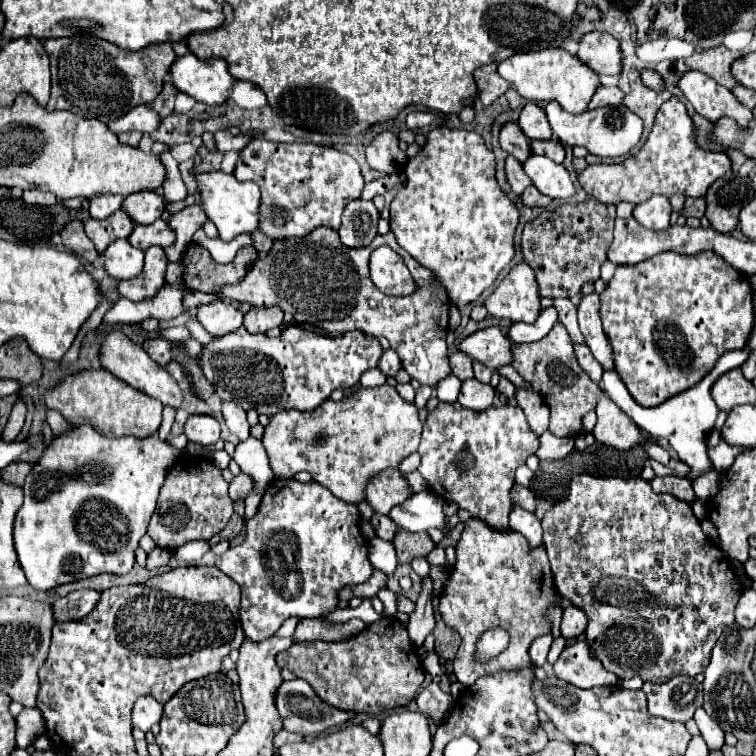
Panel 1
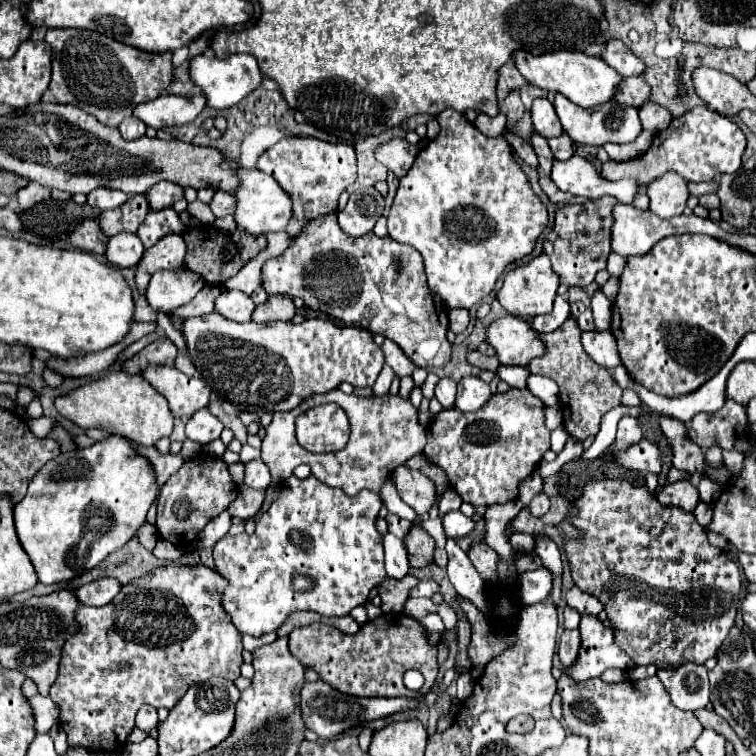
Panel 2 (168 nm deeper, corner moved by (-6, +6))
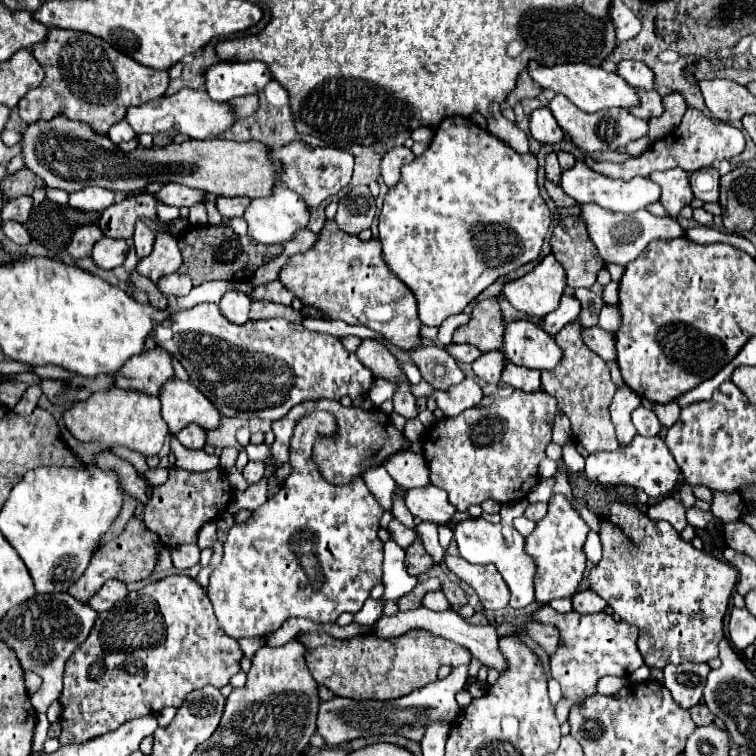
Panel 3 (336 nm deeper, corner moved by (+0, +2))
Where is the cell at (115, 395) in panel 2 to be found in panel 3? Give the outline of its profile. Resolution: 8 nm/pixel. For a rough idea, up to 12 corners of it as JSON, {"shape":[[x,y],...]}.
{"shape":[[92,393],[64,413],[78,441],[160,453],[160,399]]}

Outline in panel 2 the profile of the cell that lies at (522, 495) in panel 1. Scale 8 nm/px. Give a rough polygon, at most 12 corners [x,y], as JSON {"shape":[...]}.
{"shape":[[544,493],[530,503],[532,517],[542,517],[550,509],[550,499]]}

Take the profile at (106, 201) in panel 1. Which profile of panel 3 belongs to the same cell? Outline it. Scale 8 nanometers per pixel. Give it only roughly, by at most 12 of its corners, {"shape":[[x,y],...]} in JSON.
{"shape":[[88,187],[70,195],[80,211],[102,213],[116,203],[114,193]]}

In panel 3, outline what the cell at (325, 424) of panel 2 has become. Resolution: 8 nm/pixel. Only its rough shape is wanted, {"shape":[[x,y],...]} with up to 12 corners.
{"shape":[[312,461],[228,533],[208,597],[236,641],[336,623],[382,579],[384,511]]}

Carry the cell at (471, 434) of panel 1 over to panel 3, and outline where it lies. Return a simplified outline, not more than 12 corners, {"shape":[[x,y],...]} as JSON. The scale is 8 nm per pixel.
{"shape":[[498,387],[424,431],[456,511],[524,499],[556,399]]}

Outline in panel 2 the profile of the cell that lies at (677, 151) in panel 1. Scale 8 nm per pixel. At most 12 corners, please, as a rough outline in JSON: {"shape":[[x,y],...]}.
{"shape":[[706,105],[674,117],[608,181],[648,185],[666,171],[712,181],[742,165],[746,137]]}

